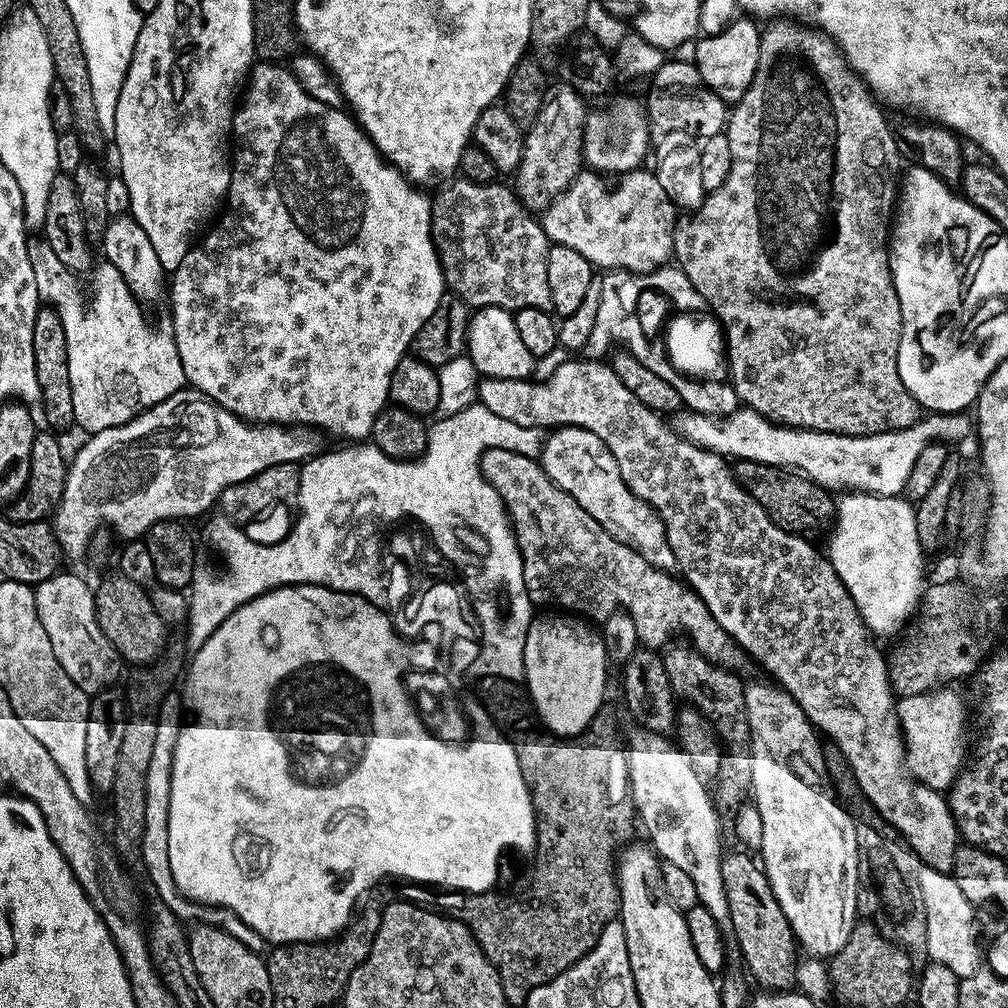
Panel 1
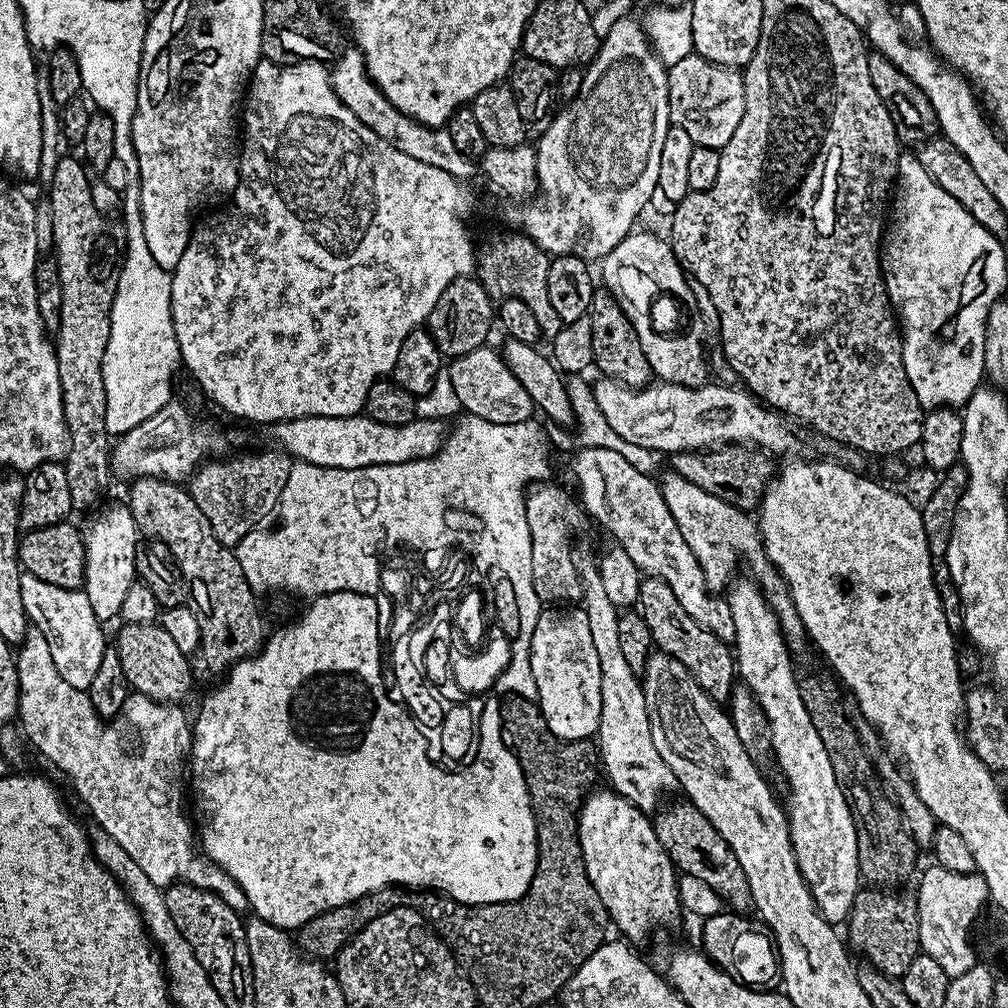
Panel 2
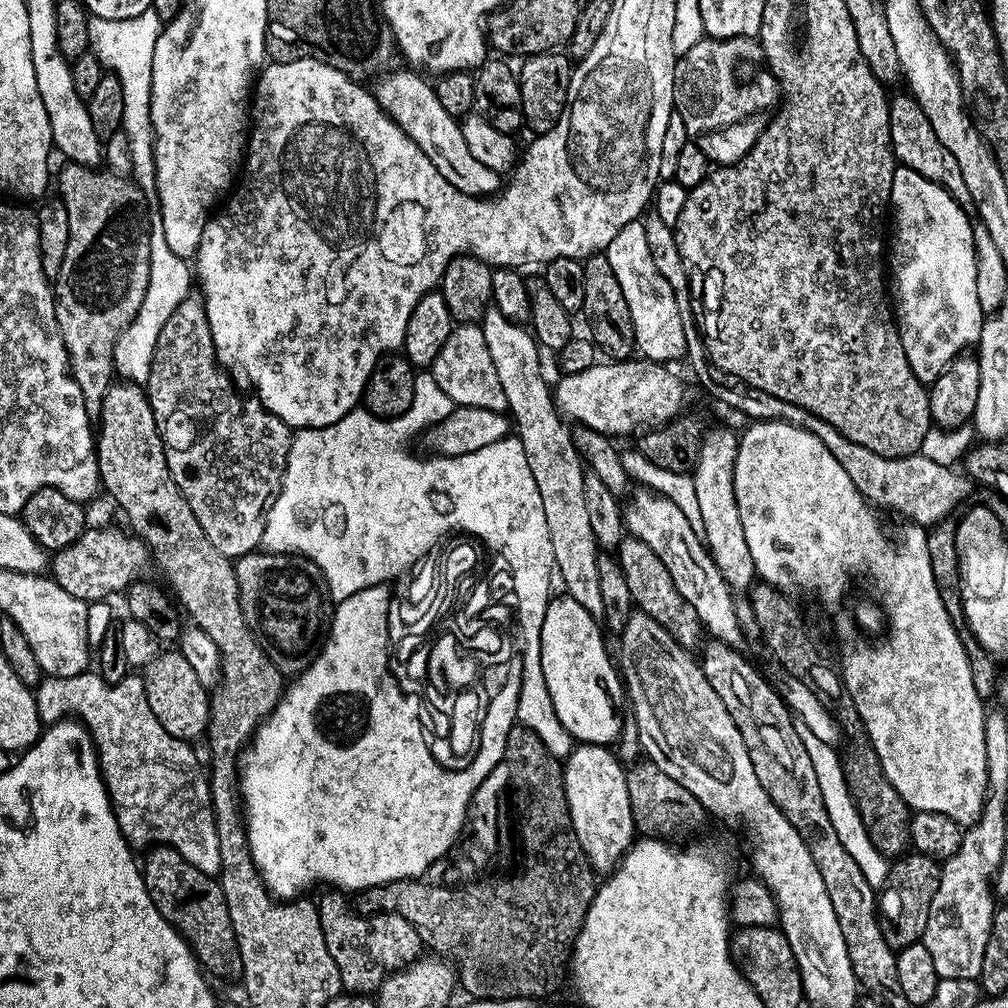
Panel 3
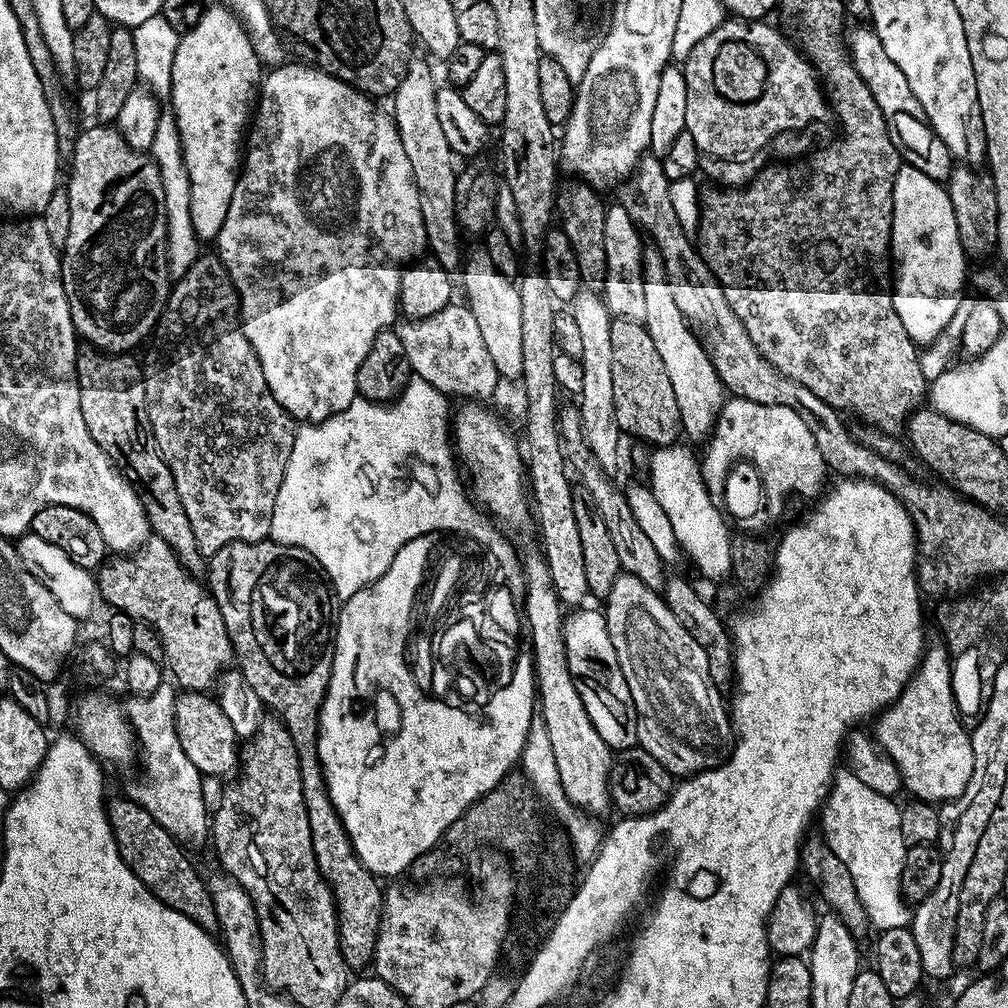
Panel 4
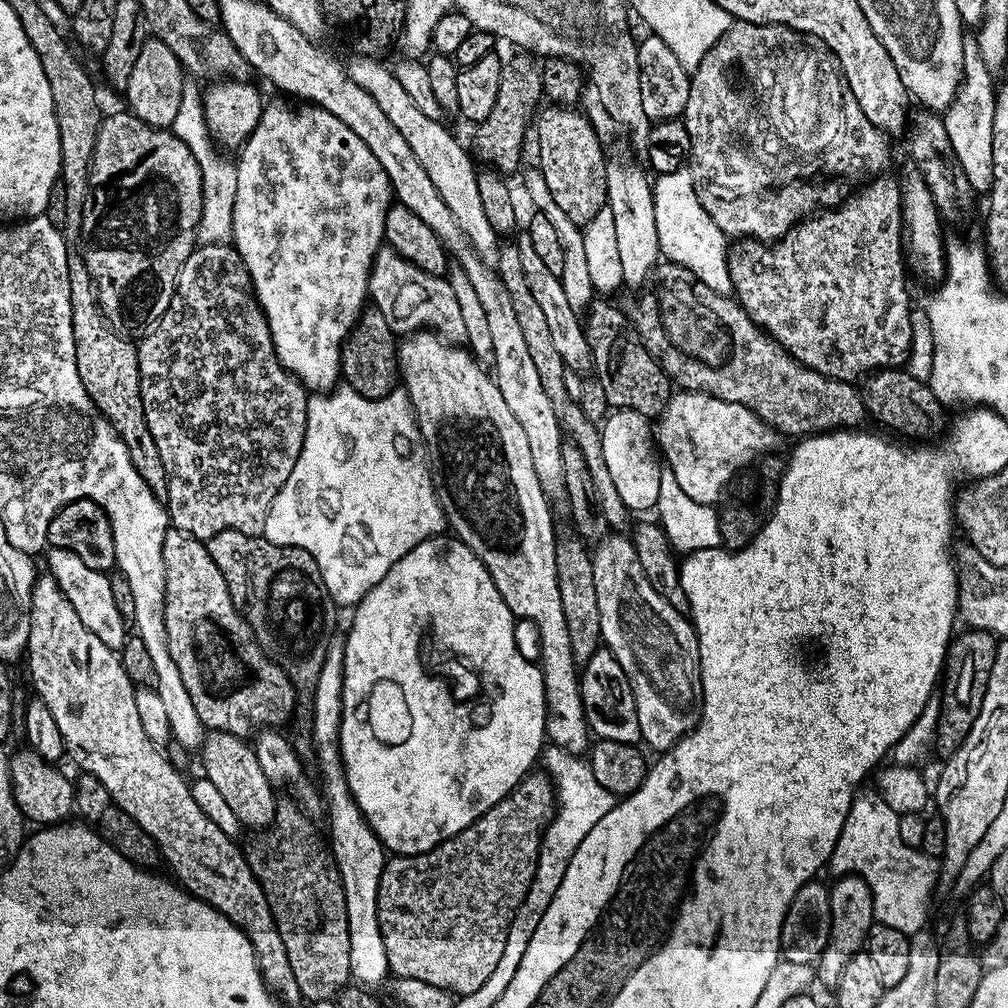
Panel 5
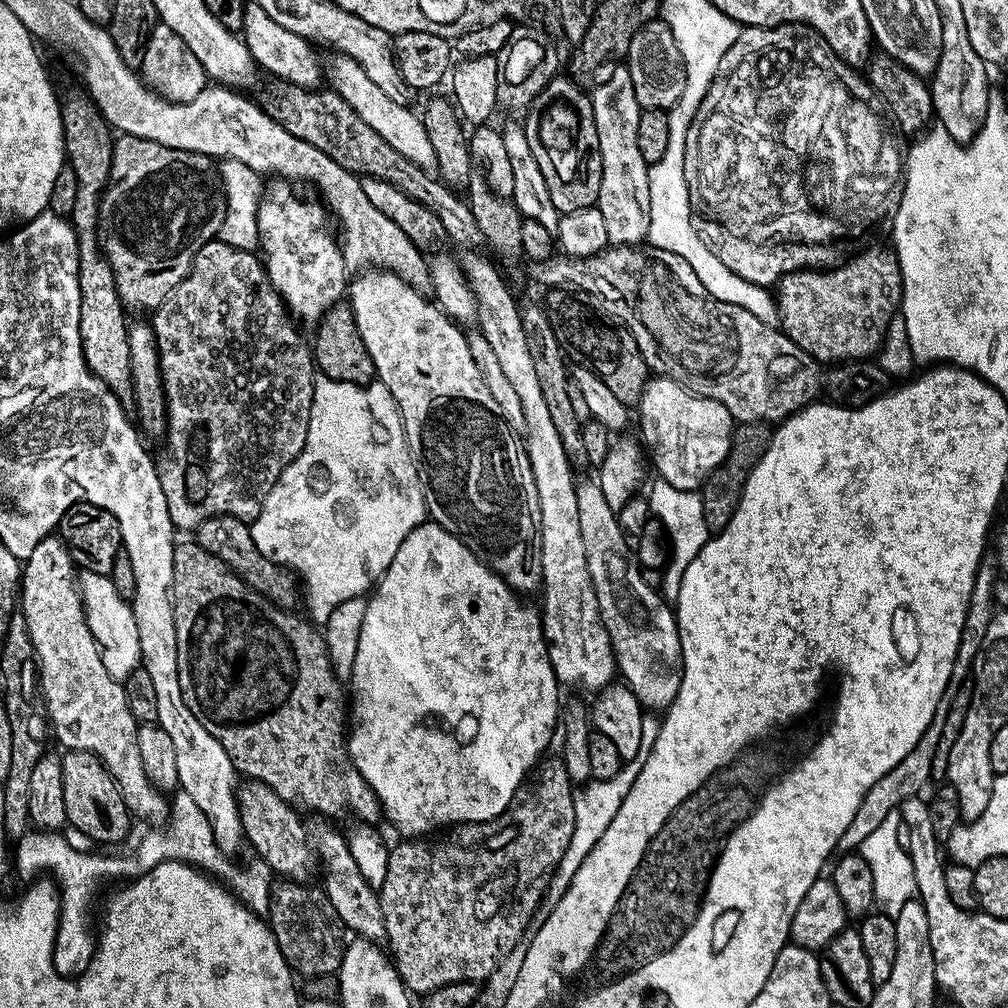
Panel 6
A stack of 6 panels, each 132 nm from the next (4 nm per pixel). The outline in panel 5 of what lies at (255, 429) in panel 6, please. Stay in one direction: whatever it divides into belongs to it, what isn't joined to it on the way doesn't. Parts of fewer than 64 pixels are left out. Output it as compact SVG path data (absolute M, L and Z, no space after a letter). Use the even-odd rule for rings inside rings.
M231 243L200 244L193 248L190 258L186 258L178 274L176 289L170 298L170 306L166 306L166 314L162 314L162 318L152 325L148 335L139 341L138 366L146 426L154 438L154 446L158 446L158 454L162 458L162 466L168 479L166 511L171 527L205 542L214 538L214 534L222 534L222 530L238 530L242 534L264 536L264 527L270 523L270 506L278 490L282 490L286 478L290 478L290 470L294 470L294 462L298 462L298 454L302 450L310 393L291 372L284 369L282 362L278 362L268 319L252 291L252 279L248 277L246 266Z

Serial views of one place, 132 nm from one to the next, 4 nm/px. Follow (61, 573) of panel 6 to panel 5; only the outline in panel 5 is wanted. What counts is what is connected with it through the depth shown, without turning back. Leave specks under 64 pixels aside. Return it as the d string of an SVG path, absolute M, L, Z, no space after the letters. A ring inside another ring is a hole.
M49 574L37 575L32 587L27 660L28 672L36 687L35 695L46 702L50 714L54 714L54 722L58 722L58 730L62 733L67 759L72 759L81 768L81 773L98 778L98 782L110 790L112 801L123 812L130 814L130 818L134 818L134 822L138 822L138 826L142 826L150 838L154 838L163 863L168 863L169 870L173 872L171 875L184 891L192 893L197 900L206 901L227 920L234 922L242 934L246 934L250 946L254 946L260 976L273 997L279 998L285 1005L299 1001L300 987L298 978L294 978L294 969L290 967L290 958L286 955L286 942L282 942L282 934L278 934L274 914L270 914L270 902L266 902L266 894L250 870L245 849L241 845L239 848L233 837L222 834L219 826L210 822L202 806L194 802L192 786L187 779L184 781L184 772L146 736L135 702L137 687L126 674L119 655L82 624L74 606L67 601L66 594Z

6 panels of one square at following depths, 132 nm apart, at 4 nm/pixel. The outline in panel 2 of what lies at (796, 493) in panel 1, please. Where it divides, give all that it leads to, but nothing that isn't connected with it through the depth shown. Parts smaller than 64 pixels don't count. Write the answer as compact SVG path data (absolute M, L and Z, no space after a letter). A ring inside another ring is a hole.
M721 444L707 450L694 452L671 453L671 471L694 482L694 486L702 486L706 494L714 494L736 508L752 510L759 505L768 483L774 475L773 457L769 453L748 444Z

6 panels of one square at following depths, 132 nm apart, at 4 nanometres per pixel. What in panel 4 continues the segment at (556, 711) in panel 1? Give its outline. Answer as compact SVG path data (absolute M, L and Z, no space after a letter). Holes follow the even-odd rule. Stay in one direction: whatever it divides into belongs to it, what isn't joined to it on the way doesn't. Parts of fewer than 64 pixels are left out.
M577 607L573 616L568 614L564 618L564 645L570 674L582 698L582 706L586 706L586 714L590 714L590 722L594 722L594 730L602 734L602 742L606 742L614 750L635 748L642 728L638 723L638 713L632 701L630 686L618 662L614 642L610 642L603 611L596 609L595 612L588 607Z

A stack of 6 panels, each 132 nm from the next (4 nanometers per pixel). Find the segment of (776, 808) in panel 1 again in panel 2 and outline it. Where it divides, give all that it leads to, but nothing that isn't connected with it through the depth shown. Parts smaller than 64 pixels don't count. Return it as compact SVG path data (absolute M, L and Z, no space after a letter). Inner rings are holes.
M733 579L726 589L730 615L734 617L736 627L734 641L736 670L742 684L753 693L769 720L769 730L772 736L771 755L774 760L776 758L776 764L780 767L785 782L788 783L788 804L786 800L788 829L802 878L808 883L808 889L813 894L817 910L831 925L840 926L850 916L856 893L862 887L856 823L848 800L834 774L834 766L830 766L830 754L826 754L826 746L822 746L822 738L818 738L818 730L814 730L814 722L810 722L810 714L806 714L806 706L802 706L800 680L795 670L792 669L792 660L788 657L790 645L784 639L784 632L780 629L776 611L766 602L764 592L755 579L747 579Z

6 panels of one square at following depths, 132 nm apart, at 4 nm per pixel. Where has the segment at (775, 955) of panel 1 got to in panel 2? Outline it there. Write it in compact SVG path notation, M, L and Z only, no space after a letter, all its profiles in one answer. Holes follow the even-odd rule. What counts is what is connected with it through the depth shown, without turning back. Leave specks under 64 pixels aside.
M680 798L677 804L661 807L655 813L654 823L658 842L662 842L668 857L681 873L689 872L694 874L694 878L702 878L702 882L707 882L729 909L744 914L753 907L746 870L742 870L734 850L730 850L726 838L722 838L722 834L714 830L702 810L695 808L687 799Z

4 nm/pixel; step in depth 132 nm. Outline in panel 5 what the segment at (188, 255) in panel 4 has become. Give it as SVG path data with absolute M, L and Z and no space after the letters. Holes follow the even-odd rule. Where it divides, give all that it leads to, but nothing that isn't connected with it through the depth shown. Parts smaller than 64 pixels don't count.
M185 91L177 117L174 118L170 130L179 140L186 142L202 174L202 214L198 222L196 239L200 244L219 244L230 232L230 221L234 218L234 194L238 190L238 178L235 163L231 159L223 160L219 156L221 153L208 132L204 118L204 104L199 91Z

